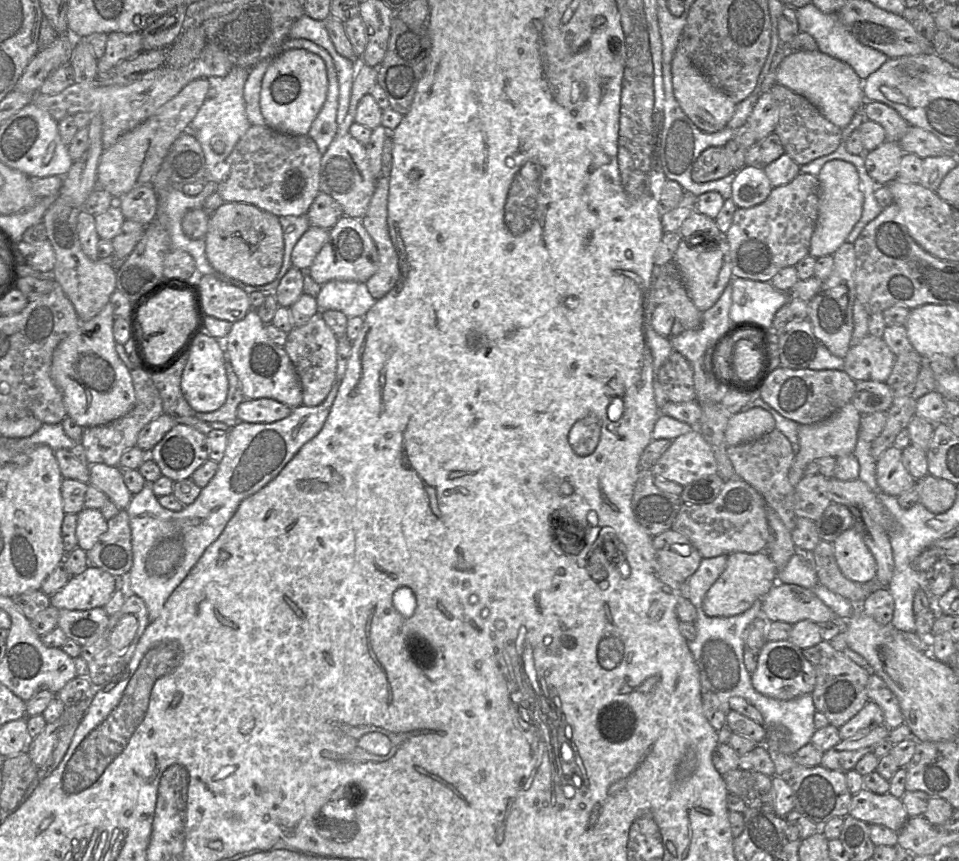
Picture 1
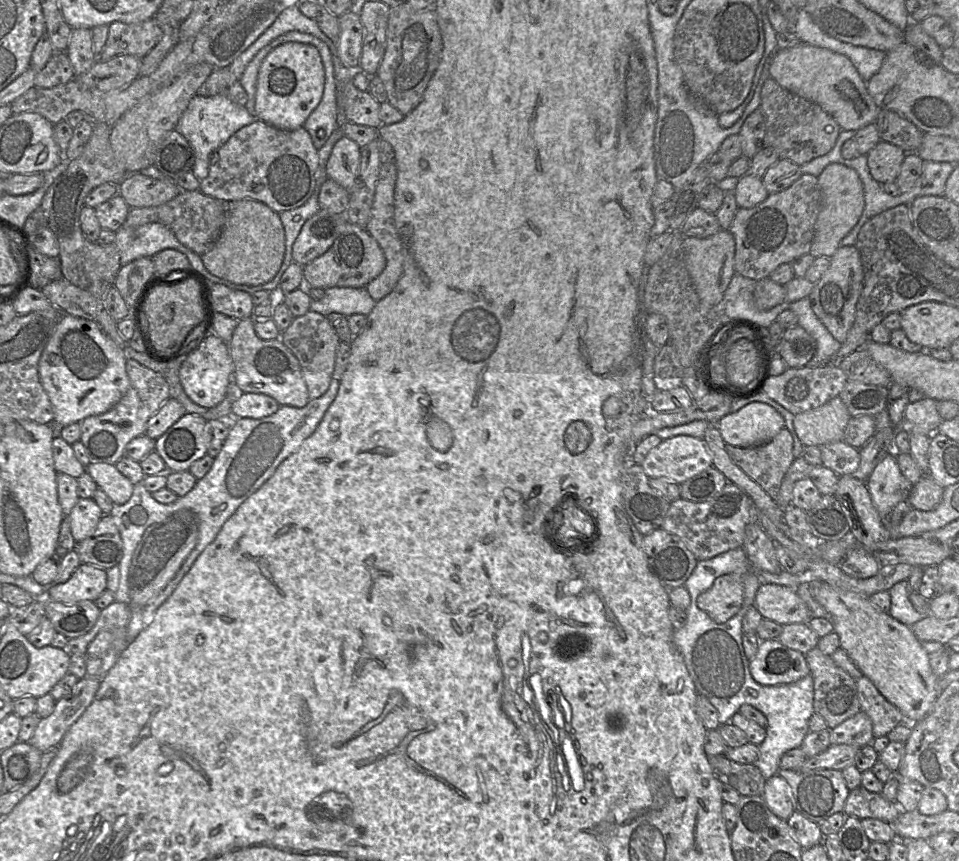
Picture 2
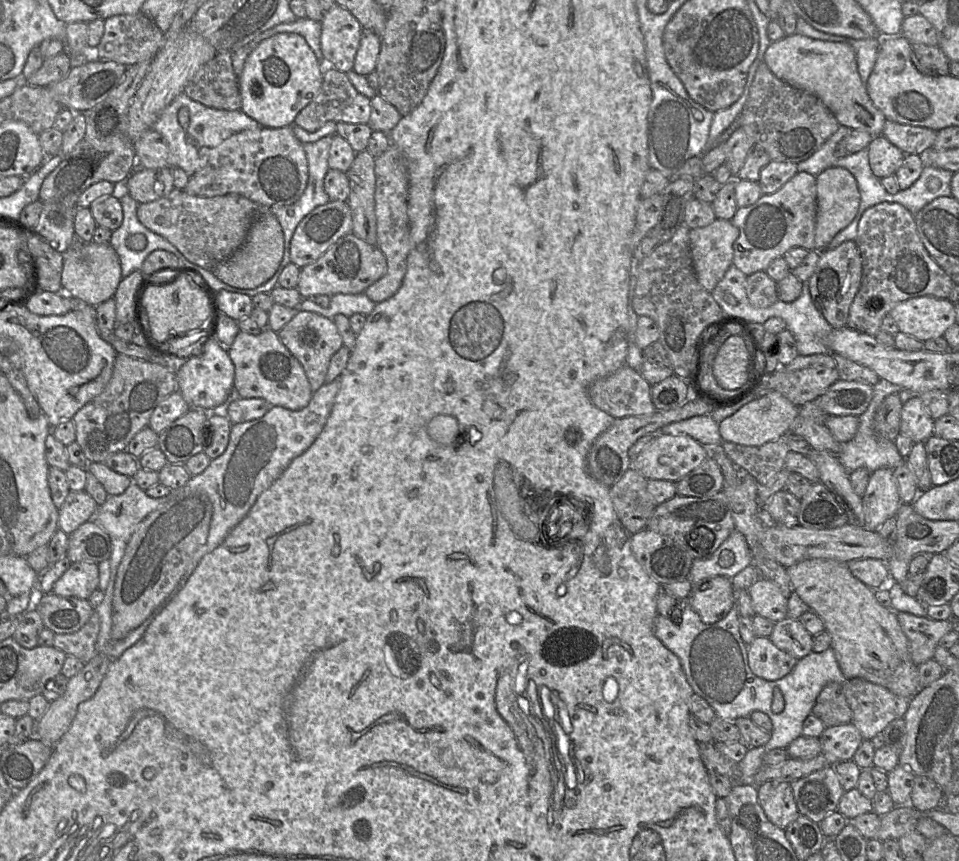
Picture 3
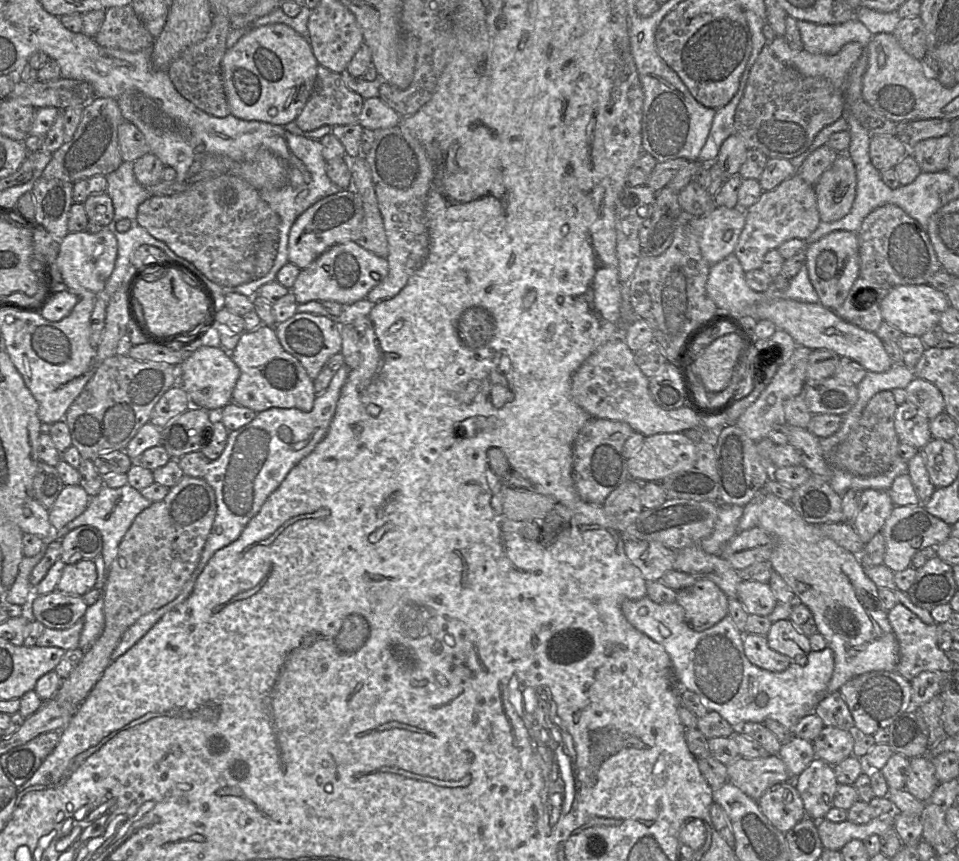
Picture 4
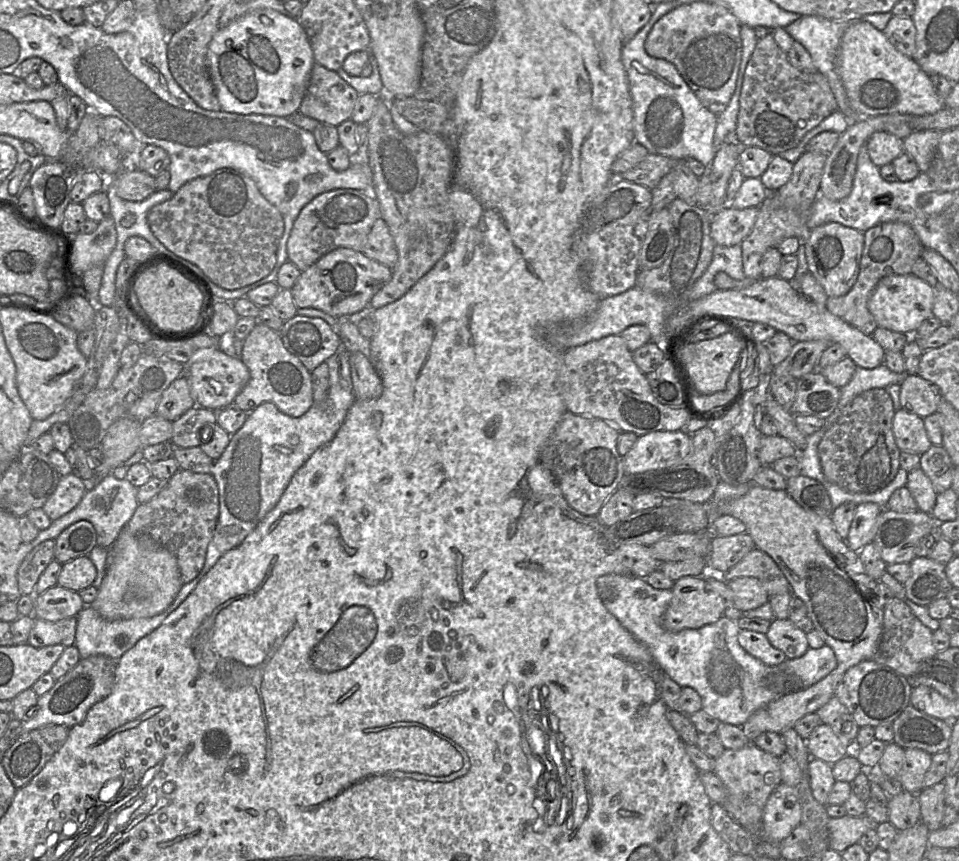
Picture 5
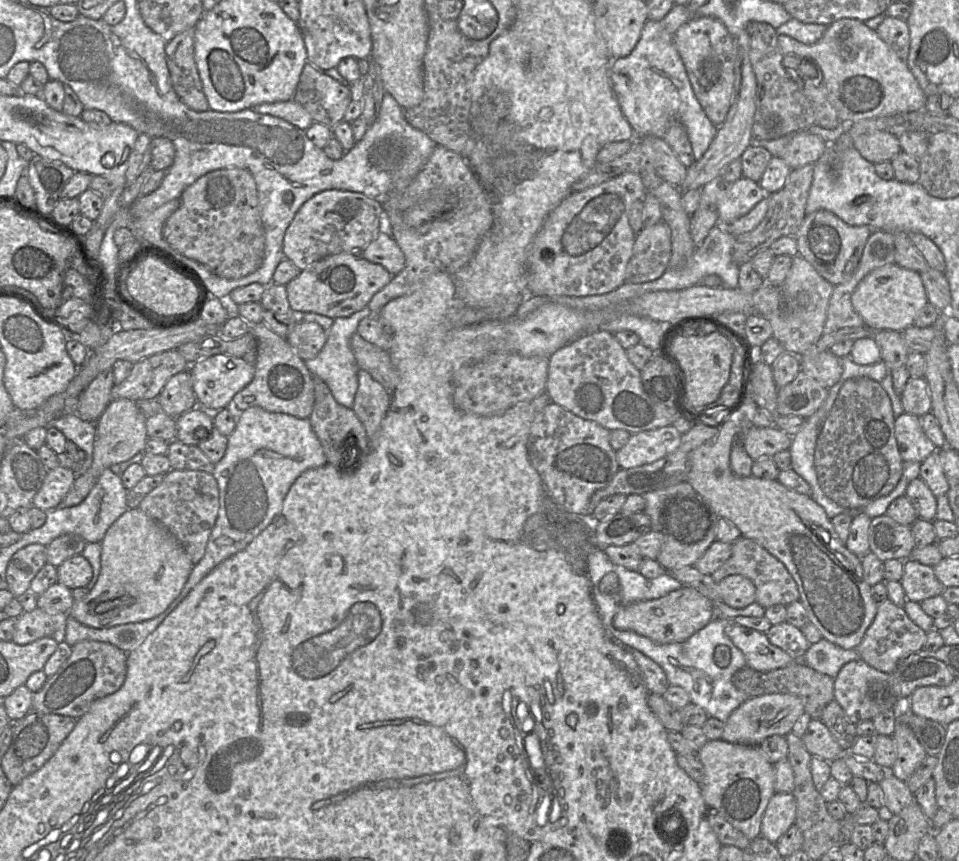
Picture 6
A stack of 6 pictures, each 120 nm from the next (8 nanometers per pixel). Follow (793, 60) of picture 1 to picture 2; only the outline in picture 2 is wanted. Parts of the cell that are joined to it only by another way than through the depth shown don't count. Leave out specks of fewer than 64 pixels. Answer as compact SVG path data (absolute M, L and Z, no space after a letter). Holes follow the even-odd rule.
M799 43L794 47L779 49L772 59L770 77L784 89L818 104L833 117L841 130L859 130L875 123L879 108L867 90L851 60L831 50Z

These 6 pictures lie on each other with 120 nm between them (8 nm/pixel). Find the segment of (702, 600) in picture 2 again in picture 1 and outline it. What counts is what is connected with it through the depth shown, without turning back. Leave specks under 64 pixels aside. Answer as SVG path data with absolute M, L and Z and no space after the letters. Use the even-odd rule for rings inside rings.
M766 551L749 554L735 552L727 555L724 571L704 597L702 608L709 617L730 617L748 610L757 599L762 599L776 584L777 569Z

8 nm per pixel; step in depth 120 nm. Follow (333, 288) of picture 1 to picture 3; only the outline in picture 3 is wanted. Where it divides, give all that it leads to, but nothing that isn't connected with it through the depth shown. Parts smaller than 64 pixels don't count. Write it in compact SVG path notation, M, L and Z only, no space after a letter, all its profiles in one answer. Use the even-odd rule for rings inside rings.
M364 292L353 294L337 293L331 296L328 307L322 307L312 299L304 298L296 310L315 312L333 319L337 314L343 314L347 317L355 313L368 315L374 309L375 304Z

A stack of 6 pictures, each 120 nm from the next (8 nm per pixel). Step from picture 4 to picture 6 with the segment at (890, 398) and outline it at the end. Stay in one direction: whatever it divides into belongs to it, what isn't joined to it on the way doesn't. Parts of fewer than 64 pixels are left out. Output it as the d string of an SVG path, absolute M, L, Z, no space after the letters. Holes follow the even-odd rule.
M867 377L845 381L814 451L818 484L829 499L845 508L864 509L897 486L903 460L895 436L895 418L890 398L879 382Z

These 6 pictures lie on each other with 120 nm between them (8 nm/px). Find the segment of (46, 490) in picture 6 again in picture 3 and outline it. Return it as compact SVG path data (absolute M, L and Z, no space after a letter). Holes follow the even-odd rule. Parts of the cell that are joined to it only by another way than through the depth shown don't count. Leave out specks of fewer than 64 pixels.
M85 490L70 491L58 510L58 528L70 535L88 522L96 509L97 503Z

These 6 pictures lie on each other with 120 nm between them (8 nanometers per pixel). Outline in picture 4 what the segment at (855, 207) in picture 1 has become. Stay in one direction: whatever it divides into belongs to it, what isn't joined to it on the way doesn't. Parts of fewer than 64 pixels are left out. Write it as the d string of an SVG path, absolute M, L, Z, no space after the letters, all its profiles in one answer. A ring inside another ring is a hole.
M847 152L839 153L814 185L817 208L822 222L846 216L856 196L856 170Z

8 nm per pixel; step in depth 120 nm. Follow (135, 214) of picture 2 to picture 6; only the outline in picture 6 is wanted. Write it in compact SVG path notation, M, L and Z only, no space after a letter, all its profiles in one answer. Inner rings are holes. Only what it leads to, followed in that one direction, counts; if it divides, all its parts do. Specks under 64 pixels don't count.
M243 168L211 171L189 185L179 199L179 208L168 217L162 229L172 249L229 280L243 278L261 266L265 231L256 183L250 171Z

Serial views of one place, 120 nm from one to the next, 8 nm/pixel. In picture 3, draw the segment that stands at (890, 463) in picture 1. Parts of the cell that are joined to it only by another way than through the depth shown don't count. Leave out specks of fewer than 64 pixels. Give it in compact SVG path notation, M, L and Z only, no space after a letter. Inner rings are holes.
M877 469L871 473L862 496L863 528L868 531L877 531L887 519L896 515L901 504L894 470Z

